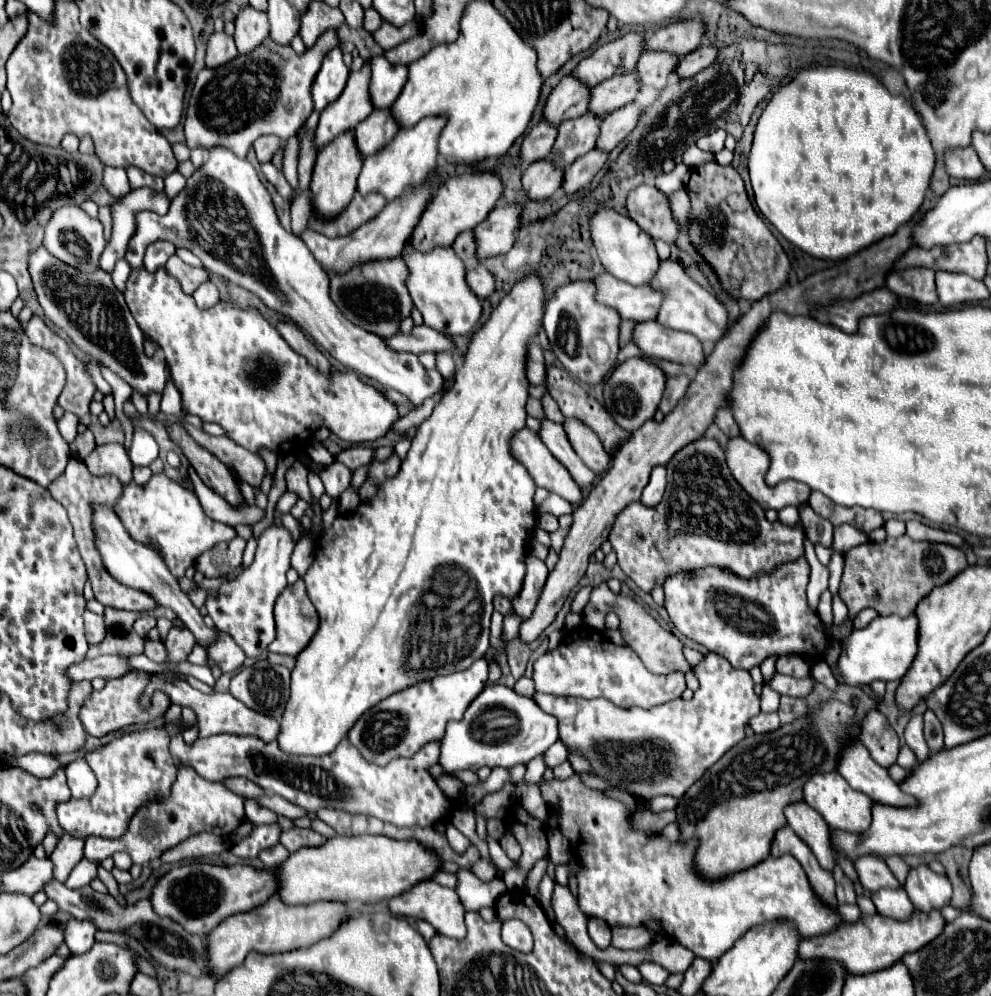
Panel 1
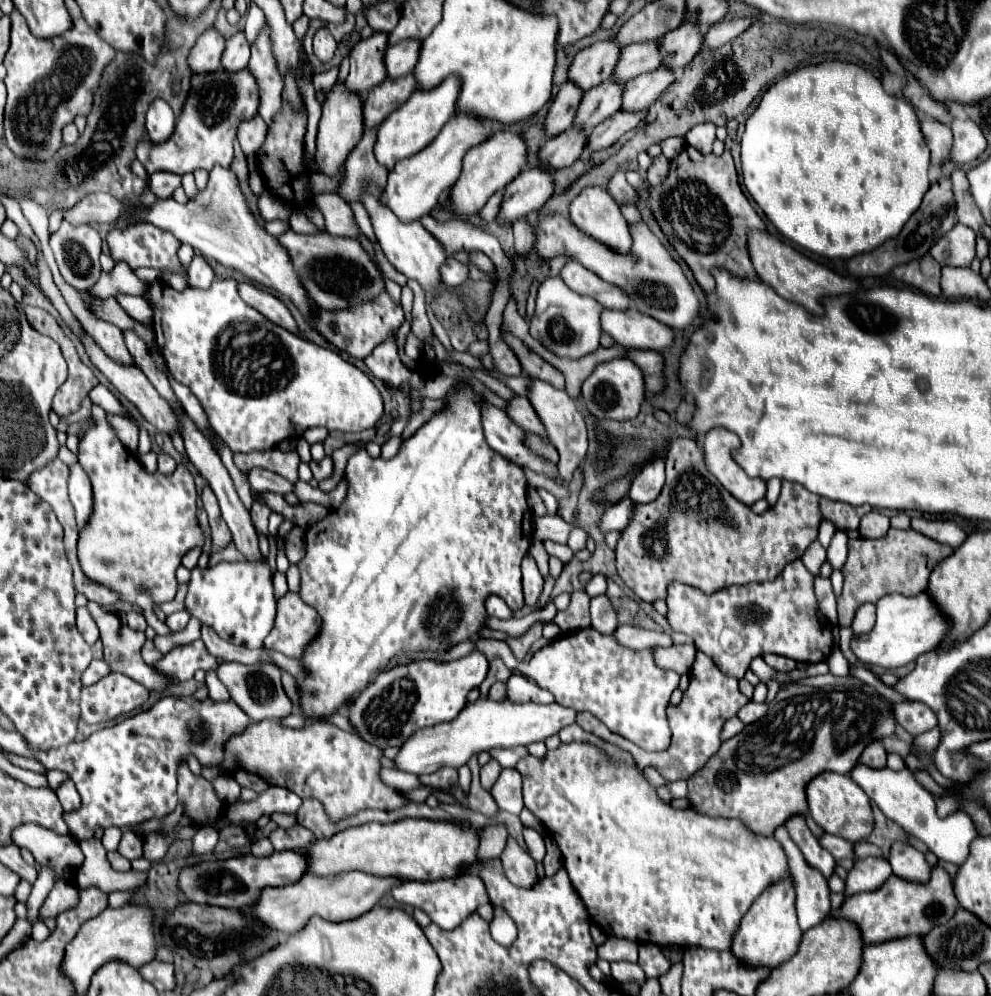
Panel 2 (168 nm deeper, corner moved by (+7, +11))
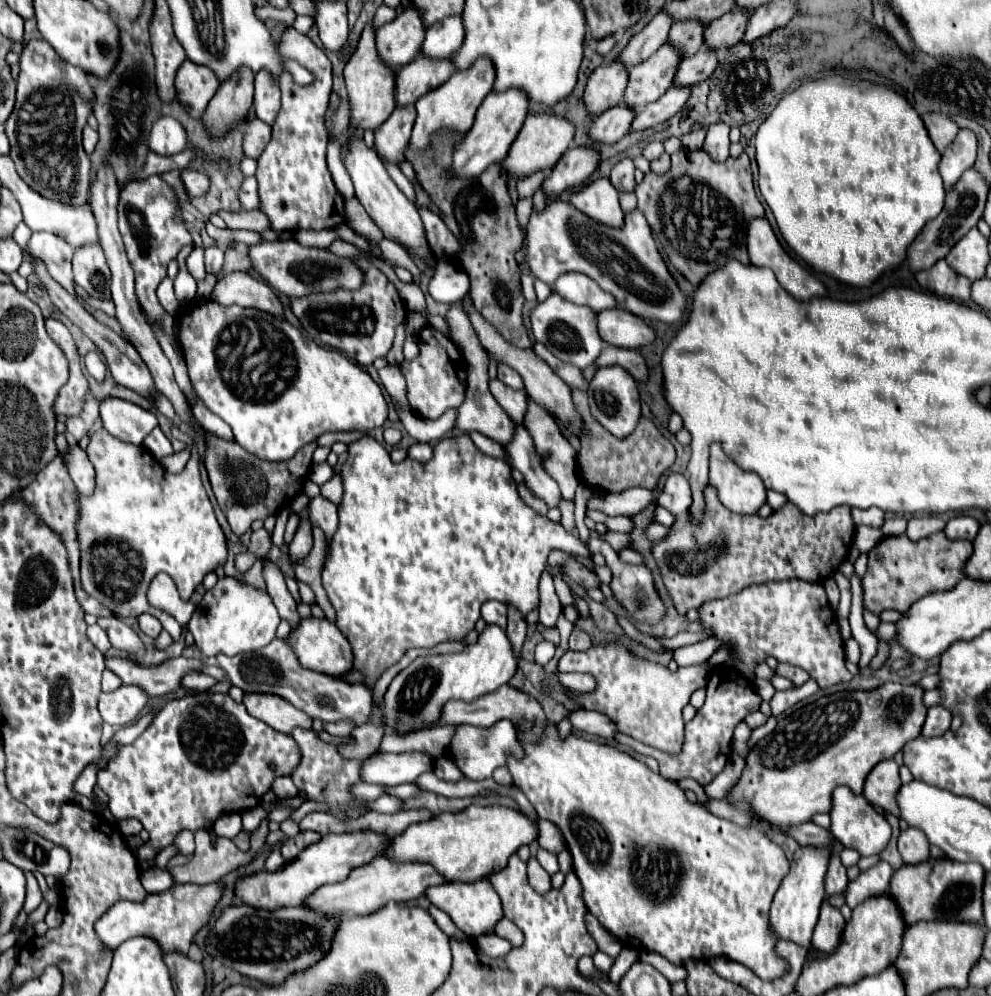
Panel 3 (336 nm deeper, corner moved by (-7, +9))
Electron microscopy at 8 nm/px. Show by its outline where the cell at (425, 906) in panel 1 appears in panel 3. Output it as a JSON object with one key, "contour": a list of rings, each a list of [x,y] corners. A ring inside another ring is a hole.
{"contour":[[[479,879],[475,883],[453,881],[453,883],[443,883],[443,885],[437,885],[437,887],[429,887],[427,897],[435,907],[445,911],[453,919],[453,923],[463,933],[467,933],[469,937],[477,937],[477,935],[493,931],[495,925],[503,919],[501,899],[499,899],[497,891],[493,889],[493,885],[487,879]]]}

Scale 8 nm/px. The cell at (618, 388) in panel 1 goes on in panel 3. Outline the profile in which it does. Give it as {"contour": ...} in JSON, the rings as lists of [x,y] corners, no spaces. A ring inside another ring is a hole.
{"contour":[[[613,365],[613,367],[605,367],[605,369],[597,369],[595,377],[589,381],[589,407],[593,417],[617,439],[625,439],[633,429],[635,423],[641,417],[641,405],[639,405],[639,391],[637,391],[637,383],[631,379],[631,375],[627,371],[623,371],[621,367]]]}

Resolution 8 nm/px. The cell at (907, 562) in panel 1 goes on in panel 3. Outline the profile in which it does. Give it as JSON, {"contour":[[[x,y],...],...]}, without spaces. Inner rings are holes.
{"contour":[[[933,533],[919,541],[911,541],[907,535],[885,537],[883,541],[879,541],[879,545],[875,545],[869,551],[869,565],[863,577],[865,607],[875,615],[879,615],[885,609],[905,613],[917,599],[935,591],[953,589],[965,577],[965,563],[971,553],[971,541],[951,541],[945,533]]]}

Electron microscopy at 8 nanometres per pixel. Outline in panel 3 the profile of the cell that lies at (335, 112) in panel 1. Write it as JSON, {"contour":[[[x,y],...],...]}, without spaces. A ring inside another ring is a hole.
{"contour":[[[409,5],[409,9],[397,15],[393,23],[377,29],[377,49],[381,59],[393,69],[407,65],[421,53],[425,31],[427,27],[421,11],[415,5]]]}

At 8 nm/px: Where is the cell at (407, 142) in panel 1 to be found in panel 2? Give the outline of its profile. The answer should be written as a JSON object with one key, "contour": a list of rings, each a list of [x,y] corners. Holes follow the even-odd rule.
{"contour":[[[449,77],[449,81],[443,81],[437,89],[429,89],[427,93],[413,93],[401,109],[393,111],[377,129],[377,141],[375,141],[375,159],[379,165],[383,165],[387,171],[395,167],[397,161],[407,159],[421,149],[425,149],[443,129],[443,125],[453,117],[453,101],[457,101],[457,81]]]}

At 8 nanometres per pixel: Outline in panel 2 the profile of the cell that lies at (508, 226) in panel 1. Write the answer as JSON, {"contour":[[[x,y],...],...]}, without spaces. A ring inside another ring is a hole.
{"contour":[[[545,169],[521,171],[507,187],[497,213],[497,221],[511,227],[517,219],[539,211],[553,193],[553,177]]]}

